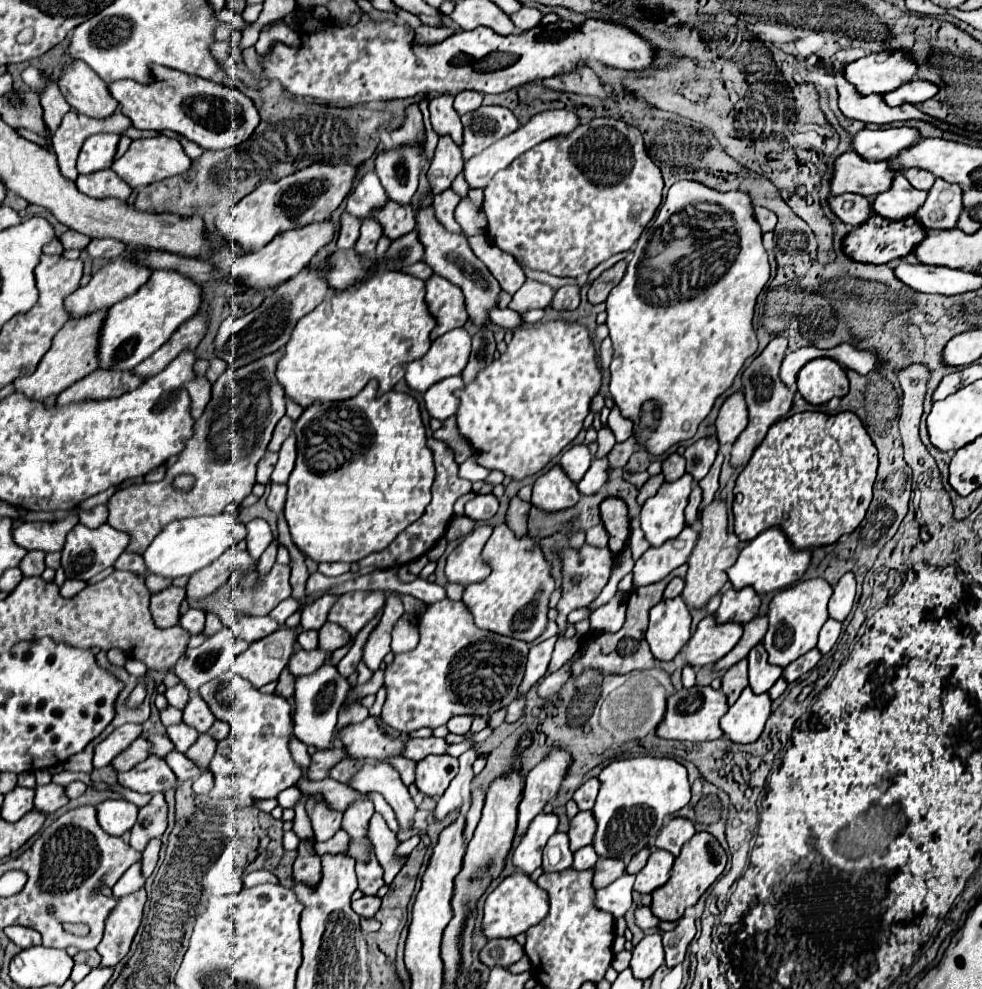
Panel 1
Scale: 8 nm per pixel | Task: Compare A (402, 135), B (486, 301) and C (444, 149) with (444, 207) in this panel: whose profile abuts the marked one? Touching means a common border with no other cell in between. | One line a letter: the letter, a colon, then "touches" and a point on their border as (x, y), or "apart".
A: apart
B: touches (440, 221)
C: touches (442, 193)

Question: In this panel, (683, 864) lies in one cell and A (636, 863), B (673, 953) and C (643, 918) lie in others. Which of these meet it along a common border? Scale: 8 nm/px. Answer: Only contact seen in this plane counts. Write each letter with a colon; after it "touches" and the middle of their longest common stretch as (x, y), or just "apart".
A: apart
B: touches (684, 913)
C: touches (653, 914)

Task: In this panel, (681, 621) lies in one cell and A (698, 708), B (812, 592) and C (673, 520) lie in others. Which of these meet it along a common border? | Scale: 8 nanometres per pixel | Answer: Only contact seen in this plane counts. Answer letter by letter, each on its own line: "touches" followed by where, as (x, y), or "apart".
A: apart
B: apart
C: apart

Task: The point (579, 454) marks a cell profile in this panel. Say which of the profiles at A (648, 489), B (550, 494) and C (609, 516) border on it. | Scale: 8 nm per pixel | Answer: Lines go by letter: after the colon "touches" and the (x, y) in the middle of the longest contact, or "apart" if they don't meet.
A: apart
B: touches (566, 475)
C: apart

